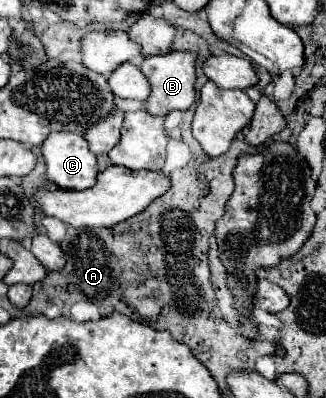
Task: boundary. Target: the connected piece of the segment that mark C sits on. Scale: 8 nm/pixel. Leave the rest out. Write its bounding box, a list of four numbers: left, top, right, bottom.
[41,132,97,190]

